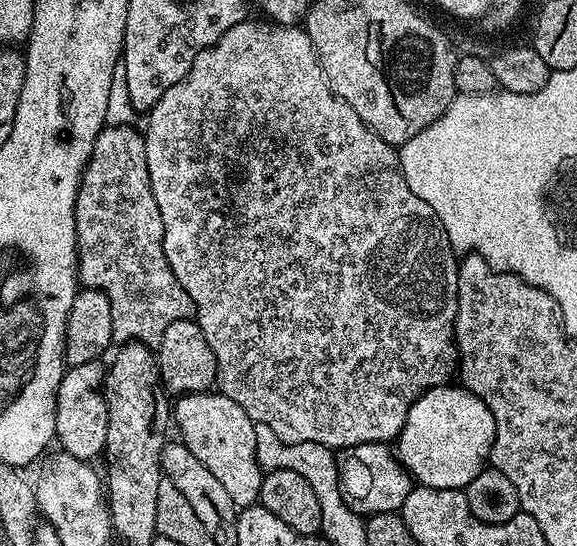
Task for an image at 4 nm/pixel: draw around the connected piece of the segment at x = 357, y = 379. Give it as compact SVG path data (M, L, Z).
M247 20L228 28L228 32L224 32L224 36L220 36L220 40L216 40L213 46L206 46L198 53L192 60L186 75L176 84L172 84L172 88L168 88L168 92L164 92L164 96L160 96L160 100L156 100L156 104L148 111L147 118L150 119L146 122L146 130L144 129L148 180L152 188L152 196L156 200L156 208L160 208L160 220L164 228L164 256L168 260L176 280L194 302L197 324L204 332L204 340L208 340L208 344L216 356L216 364L218 365L217 389L232 400L236 400L236 404L240 404L240 408L244 408L244 412L248 412L248 416L257 425L272 428L272 432L276 432L276 436L280 436L280 440L285 442L292 444L305 442L315 446L325 446L335 452L341 452L348 446L368 442L390 444L397 439L398 433L404 428L404 424L408 420L408 412L414 401L434 386L447 385L453 379L450 377L453 374L455 377L456 371L459 369L458 348L454 345L454 325L456 324L456 308L458 307L459 259L448 240L448 232L444 232L444 224L440 224L436 212L432 212L432 208L428 208L428 204L424 204L424 200L420 200L420 196L416 196L416 192L412 192L412 188L408 188L408 180L404 180L399 151L389 142L385 142L376 131L370 130L360 120L360 116L356 116L353 108L343 98L339 98L330 87L326 80L326 73L323 72L320 60L314 51L312 40L306 35L305 29L298 24L280 26L269 20L261 21Z

